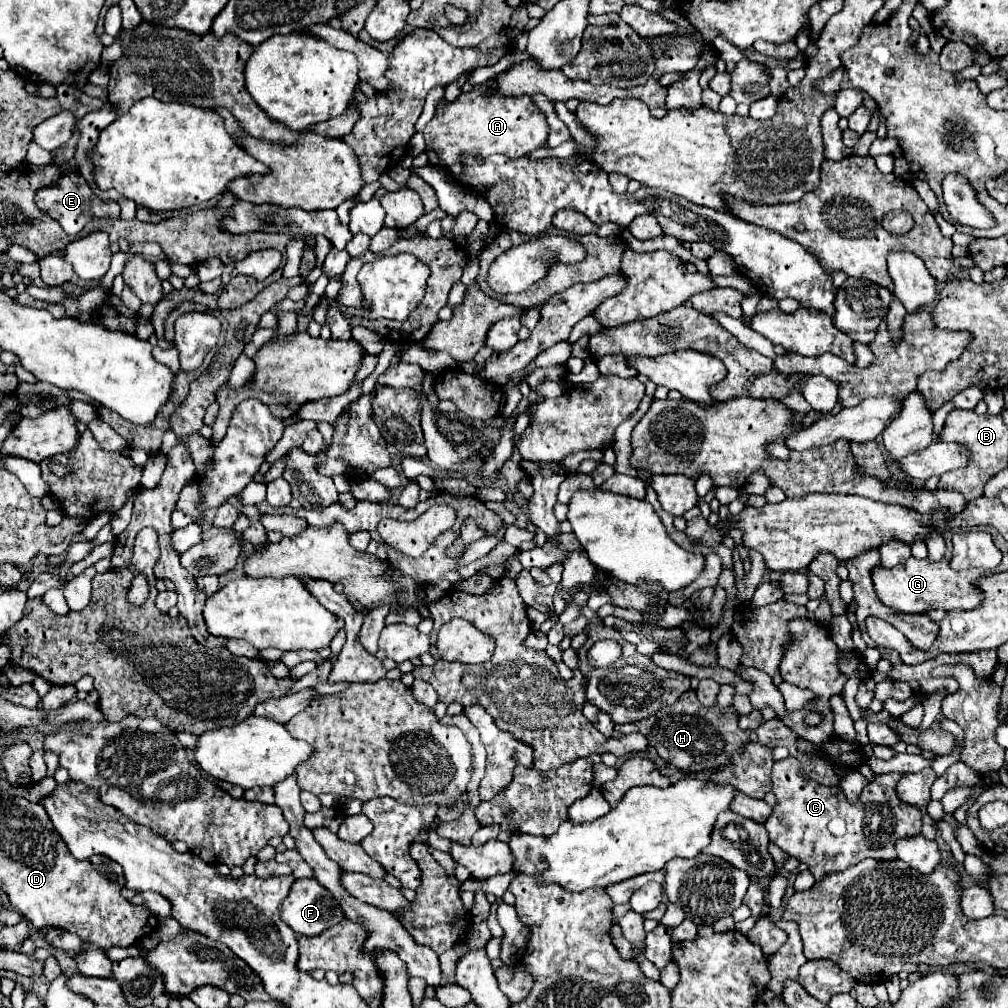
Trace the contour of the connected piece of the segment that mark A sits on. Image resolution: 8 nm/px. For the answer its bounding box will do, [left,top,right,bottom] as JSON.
[422,80,550,176]

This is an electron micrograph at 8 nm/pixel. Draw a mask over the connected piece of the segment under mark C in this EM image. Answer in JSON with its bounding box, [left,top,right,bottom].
[766,756,922,880]

